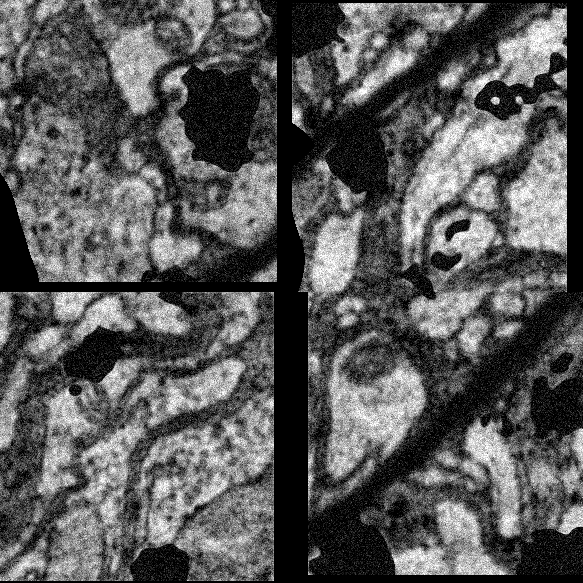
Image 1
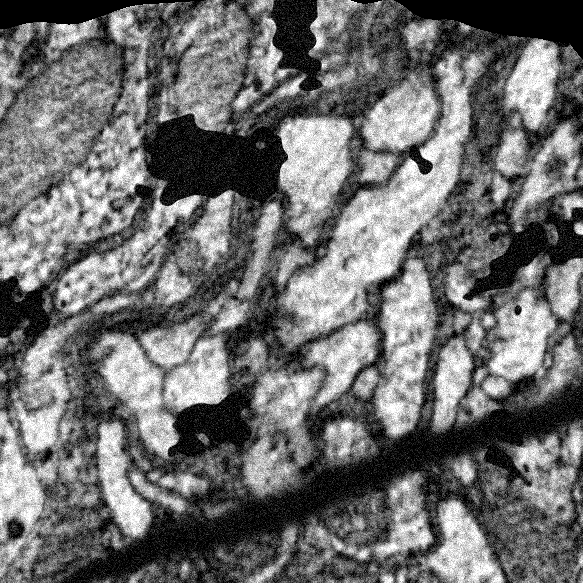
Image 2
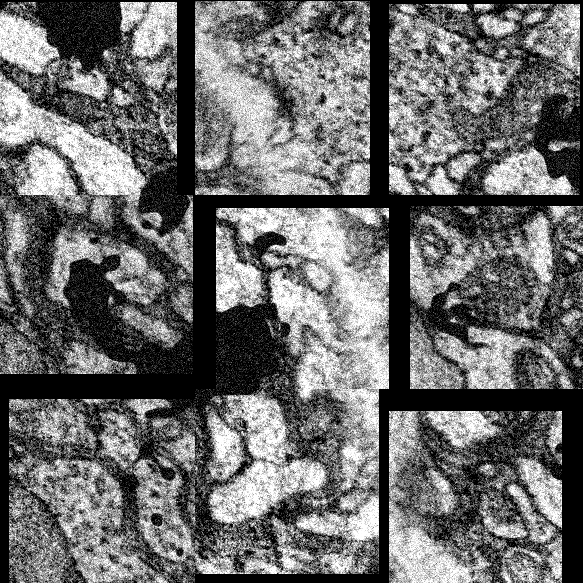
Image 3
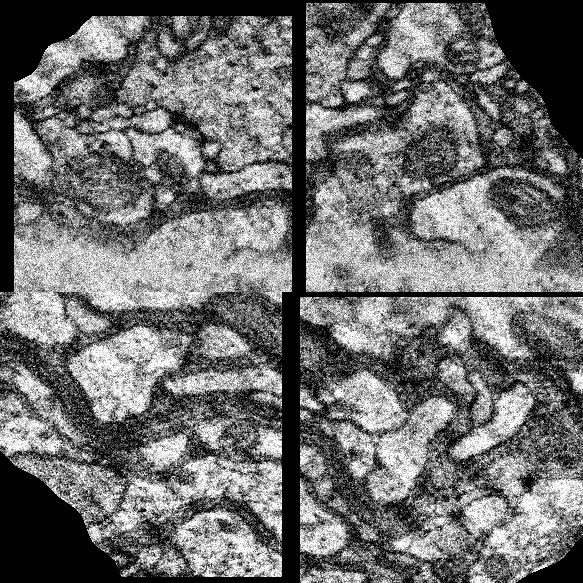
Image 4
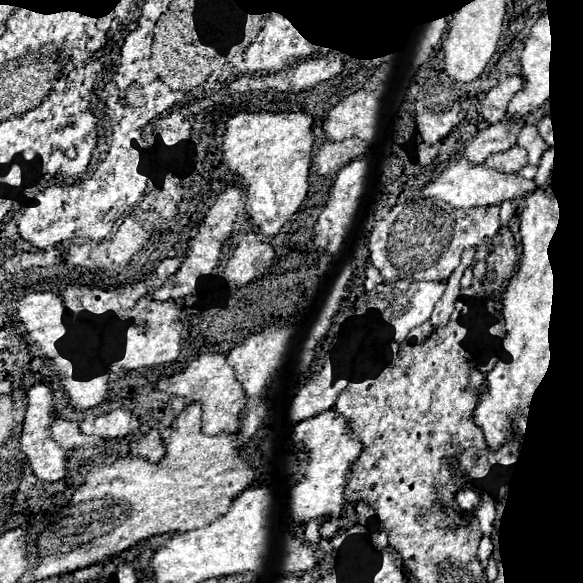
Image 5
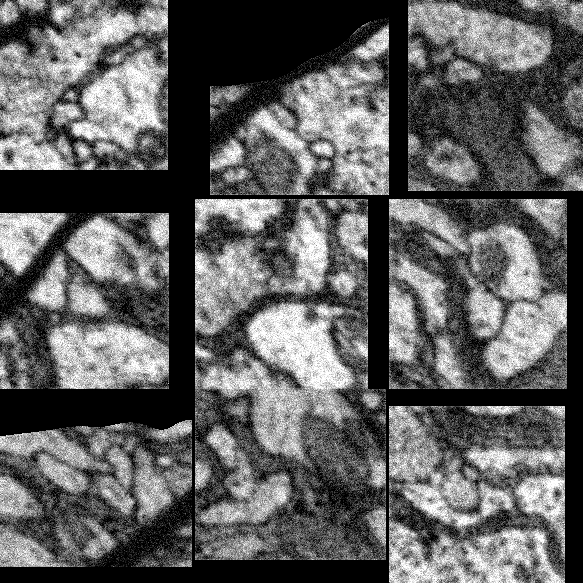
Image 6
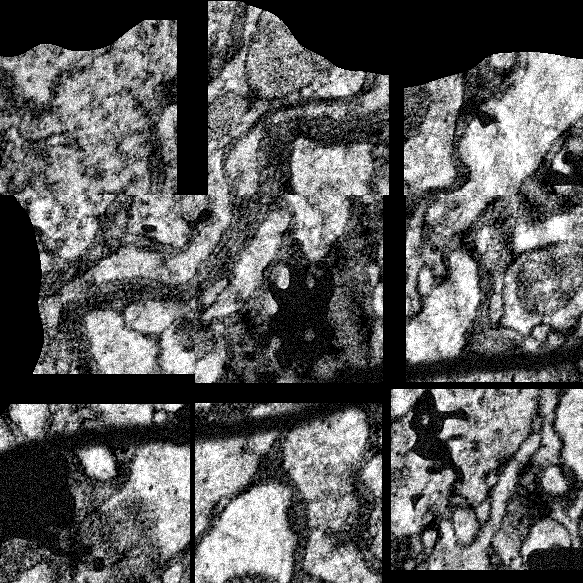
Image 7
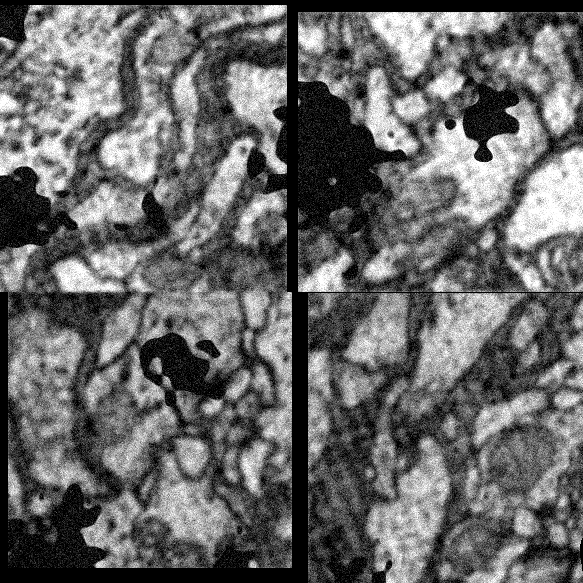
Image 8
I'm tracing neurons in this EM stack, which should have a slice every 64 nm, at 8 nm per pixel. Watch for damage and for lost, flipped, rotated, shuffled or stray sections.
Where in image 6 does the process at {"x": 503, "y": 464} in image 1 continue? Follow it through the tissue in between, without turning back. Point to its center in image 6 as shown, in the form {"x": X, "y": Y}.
{"x": 274, "y": 490}

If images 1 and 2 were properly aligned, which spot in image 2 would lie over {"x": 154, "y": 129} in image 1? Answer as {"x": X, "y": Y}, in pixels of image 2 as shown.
{"x": 445, "y": 484}

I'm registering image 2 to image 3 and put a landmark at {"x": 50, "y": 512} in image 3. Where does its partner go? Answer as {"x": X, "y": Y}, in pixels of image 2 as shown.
{"x": 82, "y": 157}

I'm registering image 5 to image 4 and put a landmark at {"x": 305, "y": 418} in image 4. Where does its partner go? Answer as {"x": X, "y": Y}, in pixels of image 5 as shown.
{"x": 162, "y": 277}

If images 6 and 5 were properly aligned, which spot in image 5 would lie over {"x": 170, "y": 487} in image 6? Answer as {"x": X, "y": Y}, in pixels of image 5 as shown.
{"x": 478, "y": 202}

